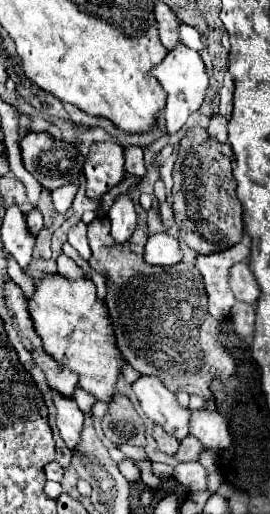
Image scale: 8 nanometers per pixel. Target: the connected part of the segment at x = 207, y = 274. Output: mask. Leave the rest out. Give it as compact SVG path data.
M243 234L243 240L233 248L197 258L197 270L201 272L209 294L209 314L217 320L227 316L231 306L235 304L235 296L229 290L229 266L247 260L249 254L251 238Z

